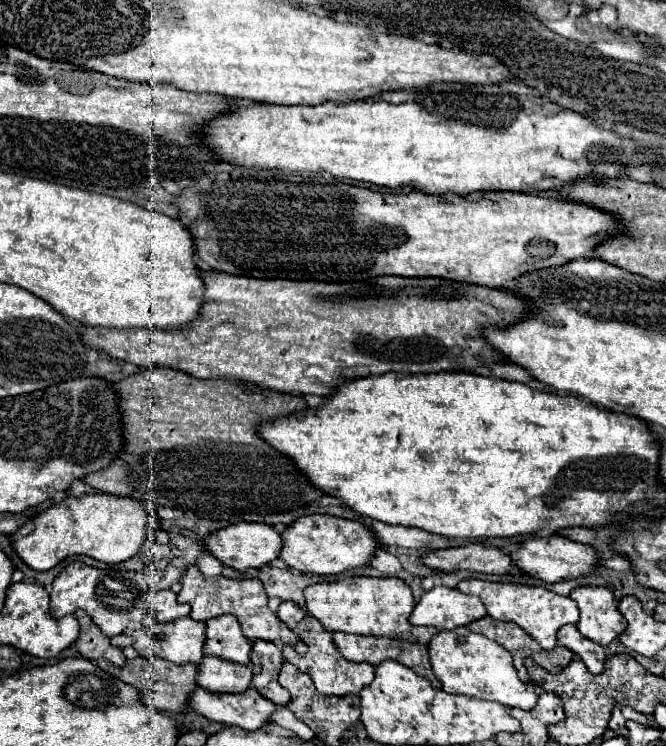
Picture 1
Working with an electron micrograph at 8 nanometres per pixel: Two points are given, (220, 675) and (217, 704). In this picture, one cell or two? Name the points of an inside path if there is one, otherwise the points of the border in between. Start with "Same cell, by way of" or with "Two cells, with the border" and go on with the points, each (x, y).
Two cells, with the border (199, 686), (203, 687), (206, 691), (211, 691), (213, 694), (240, 694), (244, 693), (244, 691), (247, 691), (252, 686)

